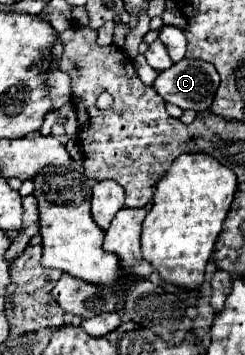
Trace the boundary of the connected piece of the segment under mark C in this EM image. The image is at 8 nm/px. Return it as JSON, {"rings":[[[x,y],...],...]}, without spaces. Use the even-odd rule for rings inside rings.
{"rings":[[[182,59],[170,69],[160,71],[154,81],[154,91],[180,109],[206,111],[212,105],[220,83],[216,67],[202,59]]]}

